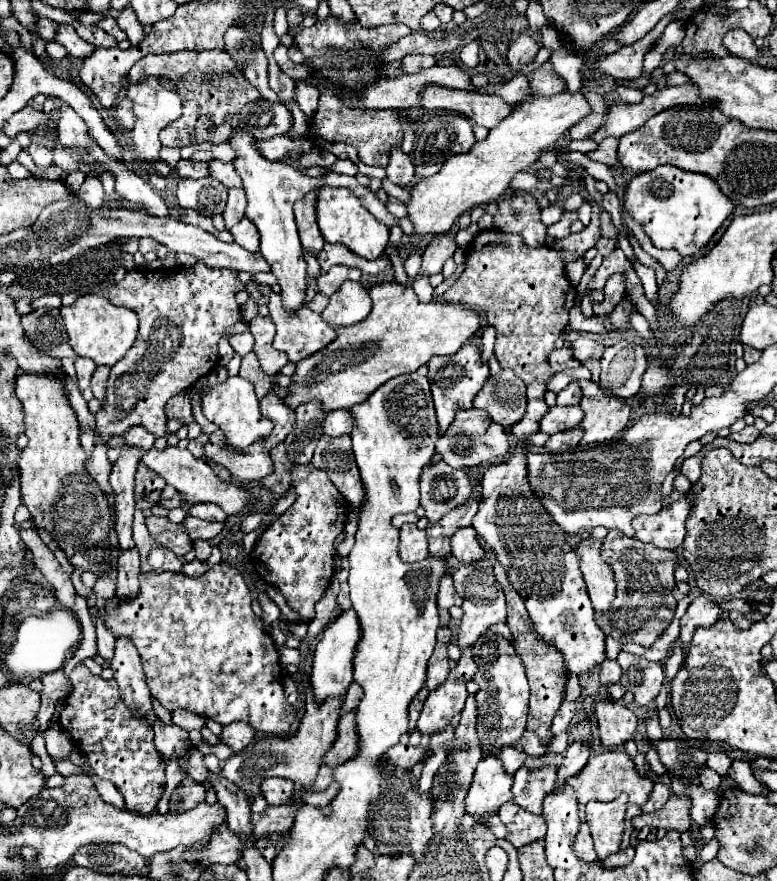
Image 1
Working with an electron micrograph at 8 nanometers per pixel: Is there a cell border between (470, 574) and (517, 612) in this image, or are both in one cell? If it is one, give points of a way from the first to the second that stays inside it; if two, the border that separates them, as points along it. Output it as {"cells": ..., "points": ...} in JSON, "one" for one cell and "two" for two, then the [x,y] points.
{"cells":"two","points":[[497,562],[493,566],[493,572],[496,576],[497,584],[500,584],[503,589],[507,603],[505,622]]}

